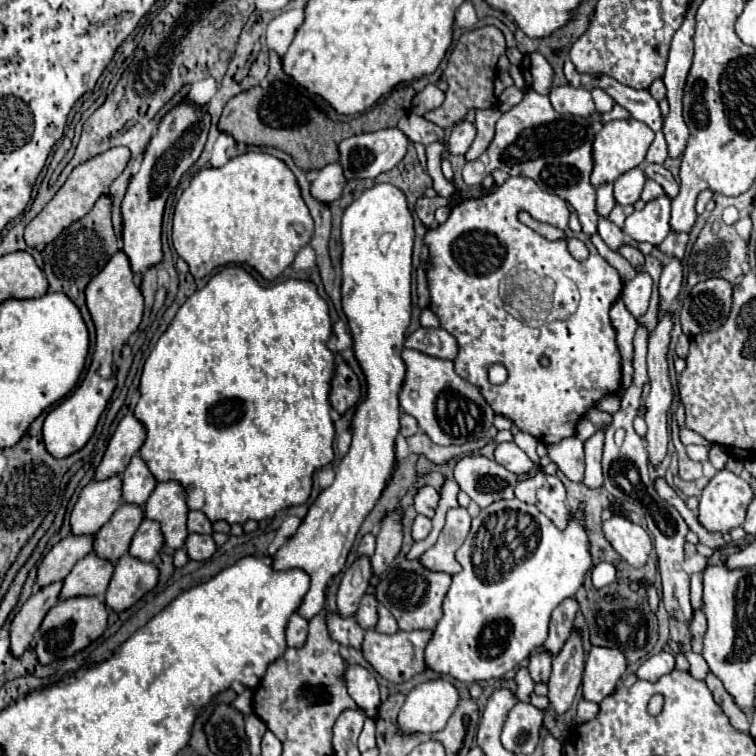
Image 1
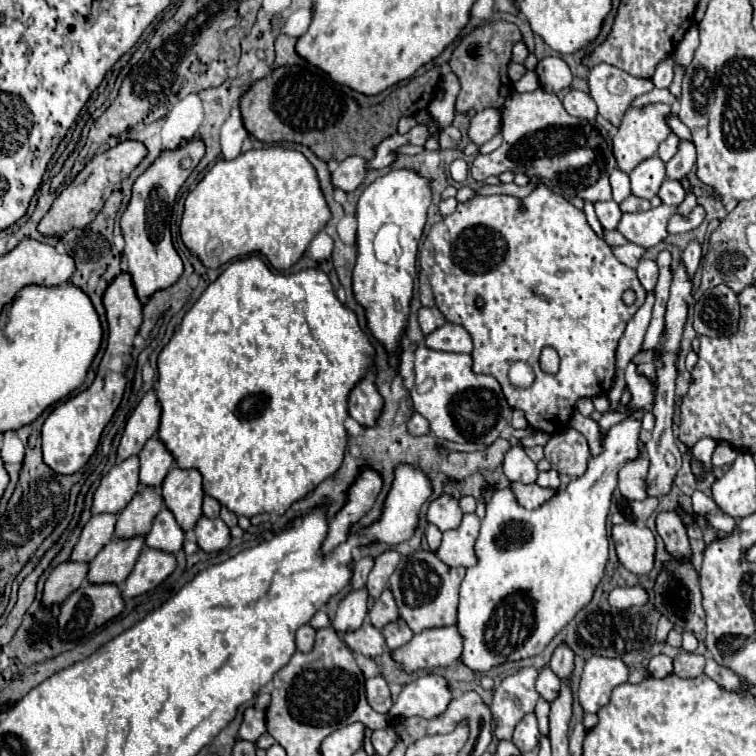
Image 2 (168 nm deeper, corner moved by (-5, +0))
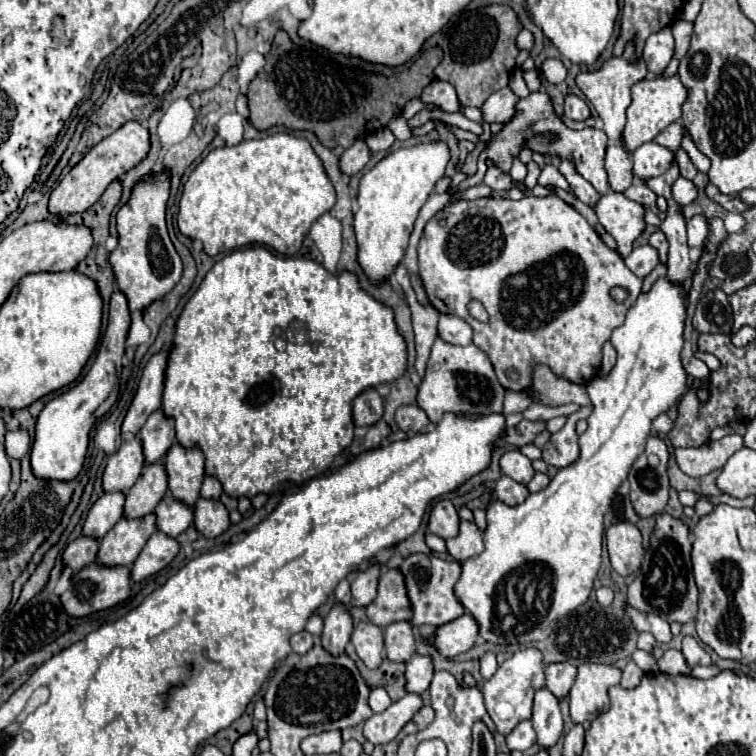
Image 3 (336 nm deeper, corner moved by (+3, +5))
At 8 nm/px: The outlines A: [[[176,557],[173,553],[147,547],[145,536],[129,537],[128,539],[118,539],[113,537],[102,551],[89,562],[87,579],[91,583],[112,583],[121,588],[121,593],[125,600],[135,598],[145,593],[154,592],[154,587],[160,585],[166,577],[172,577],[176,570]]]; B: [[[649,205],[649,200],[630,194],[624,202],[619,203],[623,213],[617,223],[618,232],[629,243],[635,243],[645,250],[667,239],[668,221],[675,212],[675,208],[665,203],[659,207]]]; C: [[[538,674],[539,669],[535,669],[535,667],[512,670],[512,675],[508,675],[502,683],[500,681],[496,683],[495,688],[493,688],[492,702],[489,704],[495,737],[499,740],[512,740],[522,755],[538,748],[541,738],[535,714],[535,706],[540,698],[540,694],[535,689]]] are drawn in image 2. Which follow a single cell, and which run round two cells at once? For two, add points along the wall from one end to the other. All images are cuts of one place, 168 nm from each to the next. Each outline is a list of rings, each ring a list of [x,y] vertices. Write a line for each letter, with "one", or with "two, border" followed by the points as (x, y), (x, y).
A: two, border (145, 545), (122, 583), (122, 588)
B: two, border (650, 207), (645, 210), (623, 212)
C: two, border (534, 713), (526, 714), (515, 725), (511, 739)

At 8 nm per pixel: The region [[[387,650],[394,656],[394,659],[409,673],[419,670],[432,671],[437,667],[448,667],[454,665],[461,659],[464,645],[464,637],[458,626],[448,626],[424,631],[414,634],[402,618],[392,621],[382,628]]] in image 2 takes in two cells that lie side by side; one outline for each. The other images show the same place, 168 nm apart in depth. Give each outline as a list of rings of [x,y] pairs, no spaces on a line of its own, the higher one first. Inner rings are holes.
[[[400,618],[383,627],[382,635],[385,637],[387,650],[391,653],[396,651],[396,649],[400,649],[403,645],[407,645],[407,643],[412,640],[414,633],[406,622]]]
[[[448,626],[414,634],[412,640],[391,652],[394,659],[409,673],[432,671],[454,665],[461,659],[464,637],[458,626]]]

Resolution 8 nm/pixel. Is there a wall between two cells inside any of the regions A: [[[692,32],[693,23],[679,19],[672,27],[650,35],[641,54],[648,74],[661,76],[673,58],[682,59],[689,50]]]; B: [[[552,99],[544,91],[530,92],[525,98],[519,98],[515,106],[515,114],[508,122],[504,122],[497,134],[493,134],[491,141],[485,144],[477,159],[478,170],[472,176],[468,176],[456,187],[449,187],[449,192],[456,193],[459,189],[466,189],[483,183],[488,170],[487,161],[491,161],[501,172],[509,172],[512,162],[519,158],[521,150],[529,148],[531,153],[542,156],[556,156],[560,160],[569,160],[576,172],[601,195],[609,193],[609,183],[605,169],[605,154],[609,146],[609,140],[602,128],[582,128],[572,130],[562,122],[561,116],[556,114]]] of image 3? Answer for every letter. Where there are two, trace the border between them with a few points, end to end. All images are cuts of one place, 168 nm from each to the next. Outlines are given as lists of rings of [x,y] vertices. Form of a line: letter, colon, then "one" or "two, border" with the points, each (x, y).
A: two, border (671, 27), (670, 31), (674, 41), (673, 57)
B: one

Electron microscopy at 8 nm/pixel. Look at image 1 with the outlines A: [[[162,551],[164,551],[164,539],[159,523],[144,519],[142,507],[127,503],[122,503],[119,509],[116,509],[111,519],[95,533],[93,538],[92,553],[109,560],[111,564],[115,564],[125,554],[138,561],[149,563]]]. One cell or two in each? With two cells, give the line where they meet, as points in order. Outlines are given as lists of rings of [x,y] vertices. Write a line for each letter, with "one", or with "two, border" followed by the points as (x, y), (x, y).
A: two, border (144, 519), (132, 535), (127, 549), (128, 553)

